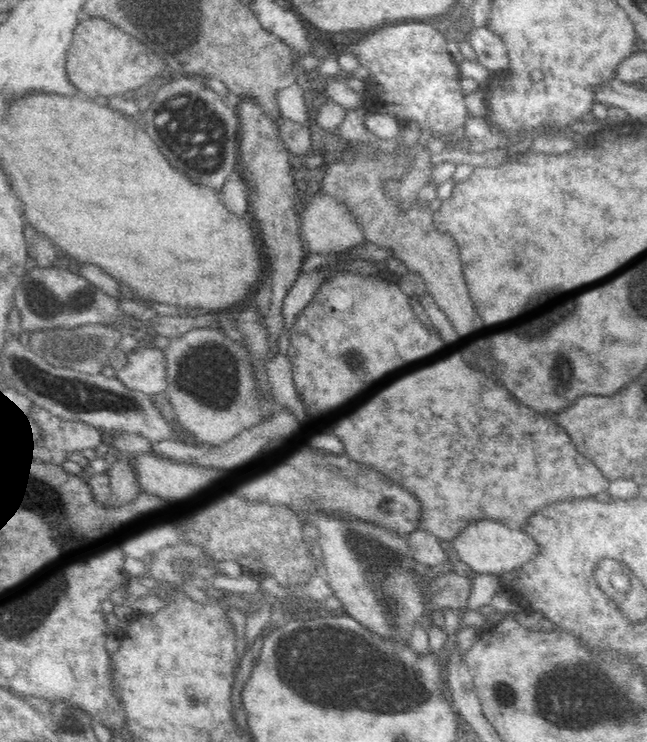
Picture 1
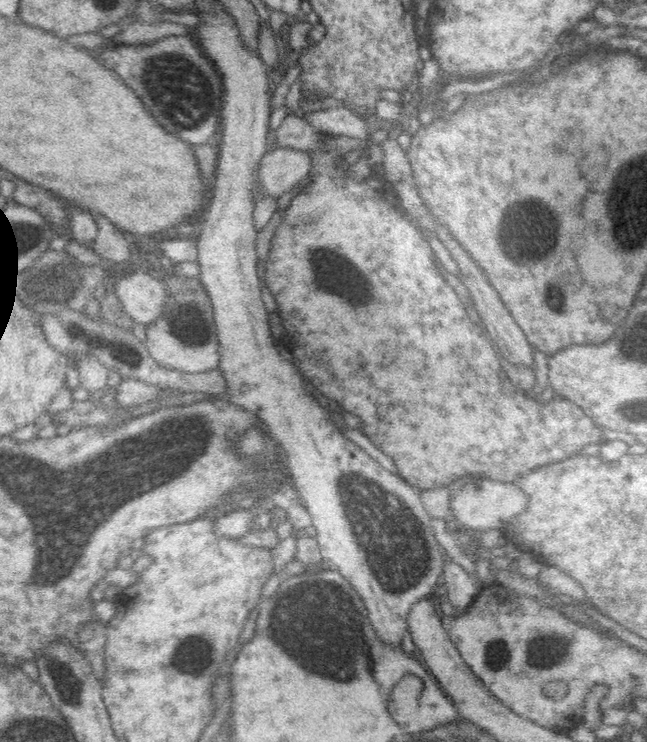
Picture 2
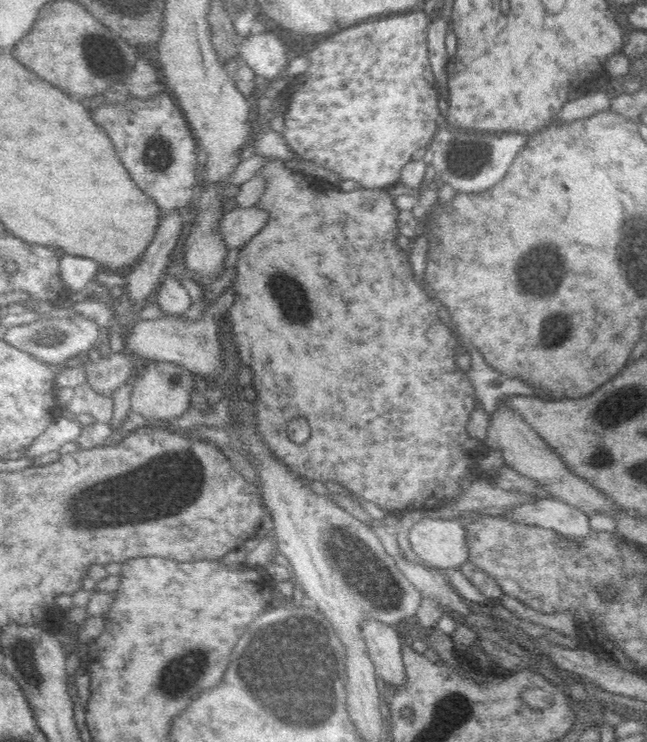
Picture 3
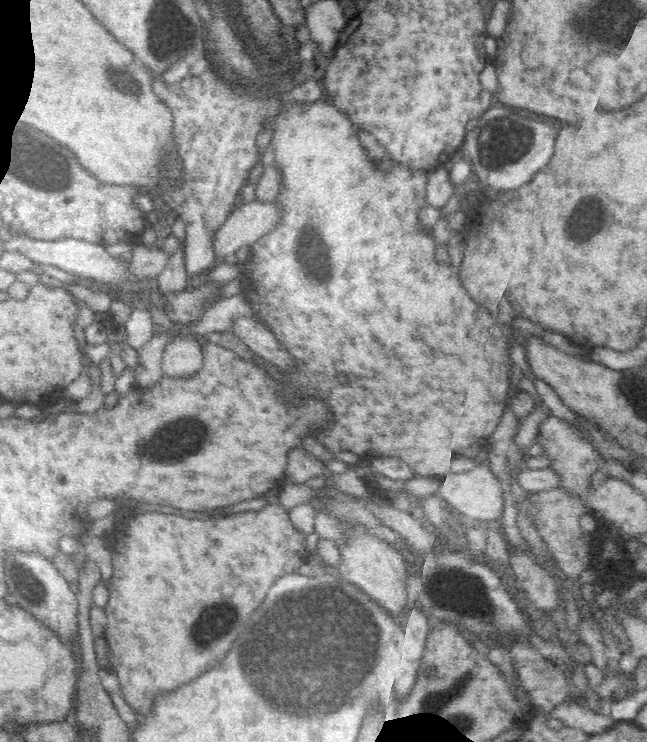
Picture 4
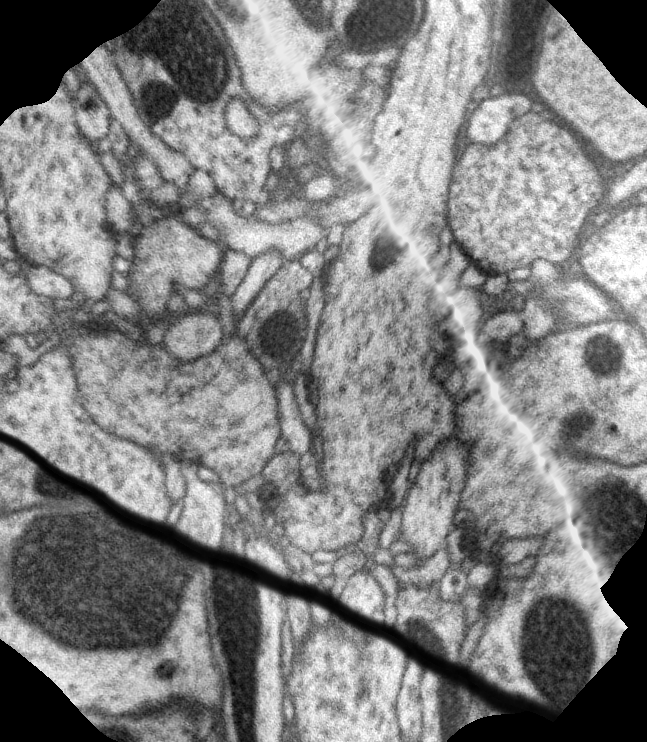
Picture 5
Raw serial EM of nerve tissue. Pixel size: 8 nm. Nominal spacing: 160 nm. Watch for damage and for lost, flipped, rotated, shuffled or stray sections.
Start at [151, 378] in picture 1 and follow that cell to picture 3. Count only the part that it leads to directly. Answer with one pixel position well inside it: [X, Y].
[197, 346]

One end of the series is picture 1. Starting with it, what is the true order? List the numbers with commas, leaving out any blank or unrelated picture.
1, 2, 3, 4, 5

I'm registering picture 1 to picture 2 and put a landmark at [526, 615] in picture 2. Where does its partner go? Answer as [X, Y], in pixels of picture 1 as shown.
[531, 668]

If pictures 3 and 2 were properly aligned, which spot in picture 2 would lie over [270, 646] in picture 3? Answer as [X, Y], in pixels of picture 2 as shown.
[297, 606]

